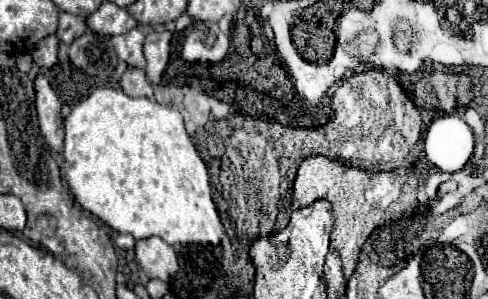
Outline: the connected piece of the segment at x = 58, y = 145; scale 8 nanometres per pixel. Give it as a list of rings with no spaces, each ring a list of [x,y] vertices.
[[[37,75],[35,79],[35,89],[37,89],[37,117],[39,117],[39,127],[41,133],[51,147],[51,151],[61,153],[63,151],[63,137],[65,137],[65,127],[63,127],[63,117],[61,117],[61,103],[57,99],[57,93],[51,89],[49,81],[43,75]]]

